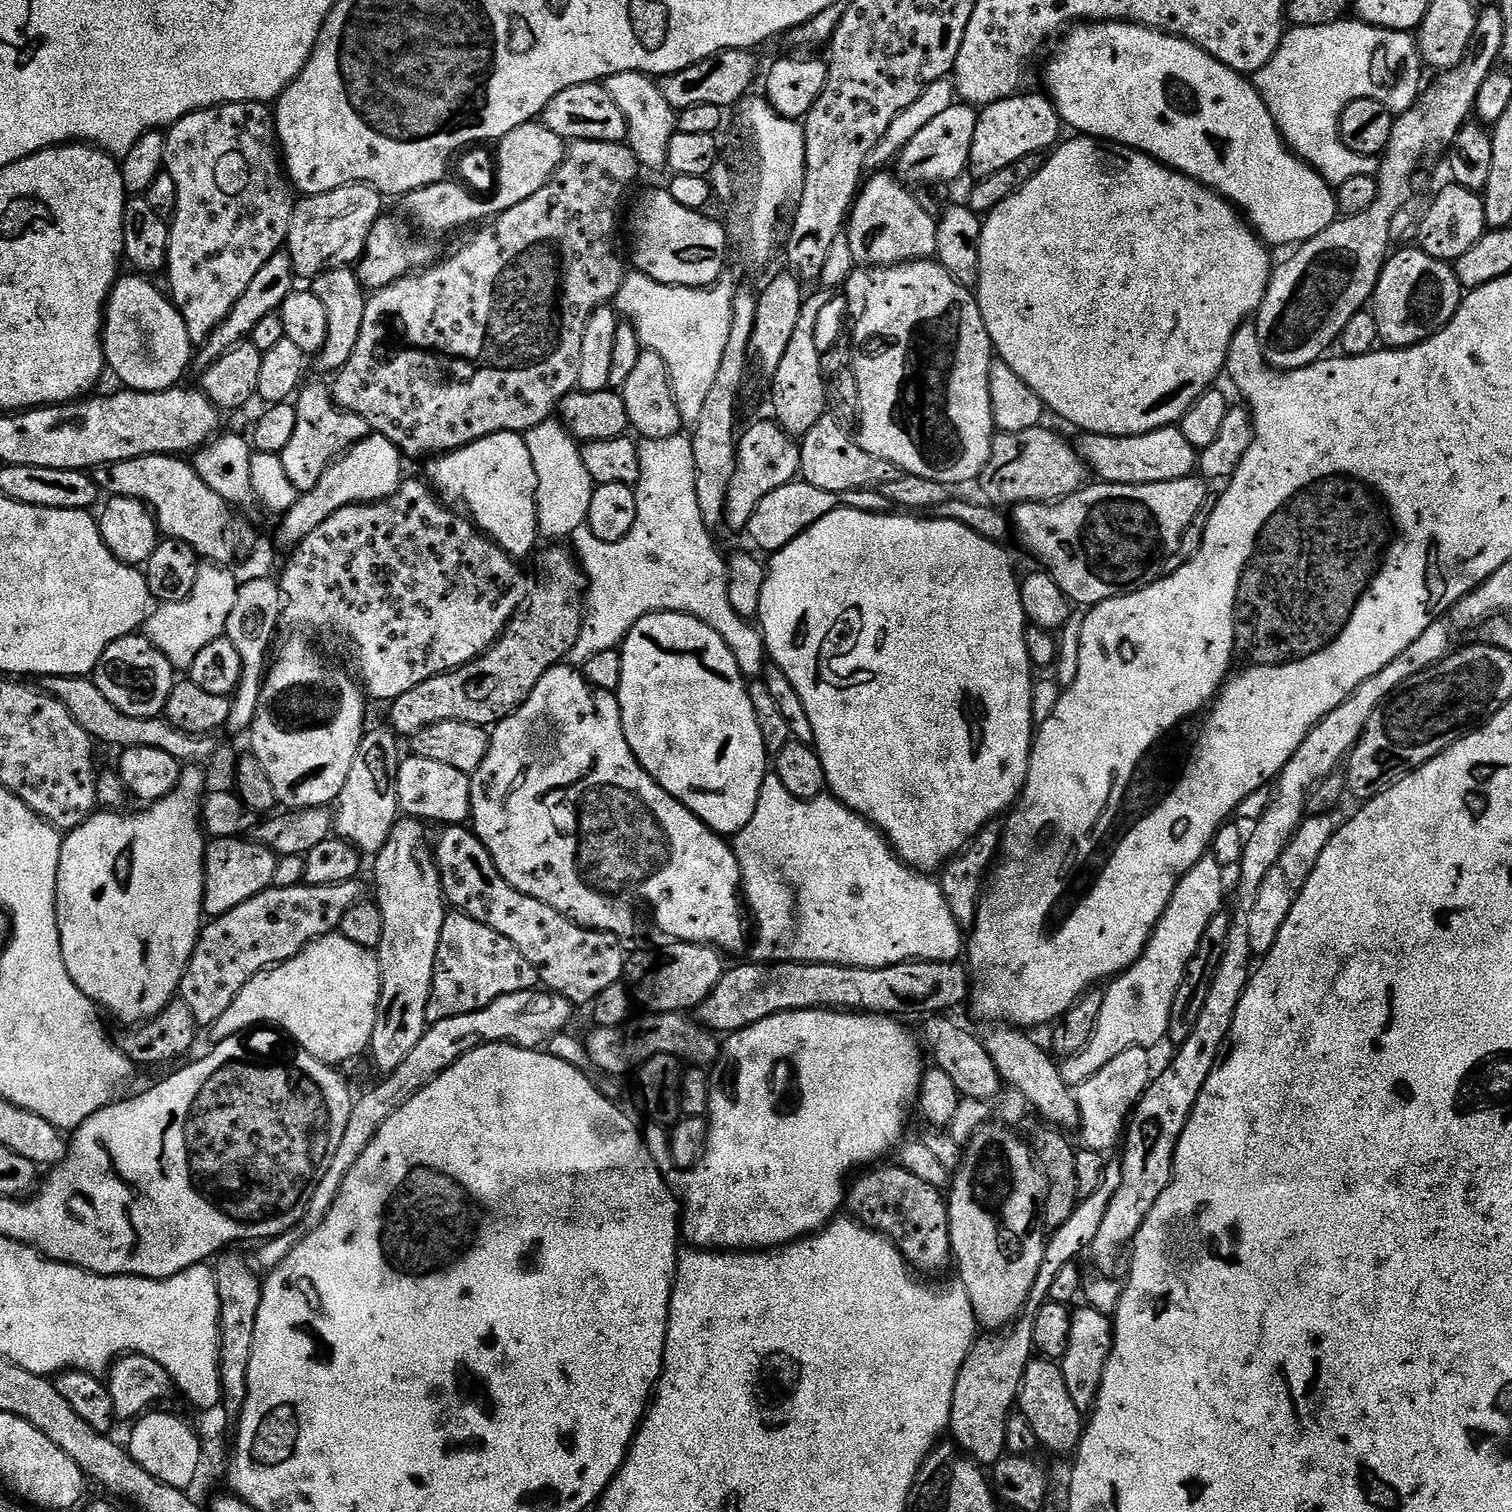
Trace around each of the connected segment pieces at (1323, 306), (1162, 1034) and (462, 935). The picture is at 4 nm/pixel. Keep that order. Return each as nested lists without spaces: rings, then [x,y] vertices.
[[[1492,6],[1492,8],[1479,9],[1476,17],[1476,25],[1474,26],[1474,38],[1470,38],[1470,46],[1466,50],[1466,54],[1462,58],[1462,62],[1458,62],[1458,66],[1454,66],[1449,72],[1441,72],[1435,78],[1436,81],[1432,85],[1423,89],[1422,95],[1419,97],[1417,103],[1413,104],[1407,112],[1399,113],[1395,117],[1392,125],[1392,137],[1388,143],[1387,148],[1382,153],[1382,159],[1380,160],[1380,171],[1376,173],[1374,179],[1376,181],[1376,200],[1370,202],[1370,206],[1366,206],[1366,210],[1362,210],[1362,214],[1354,214],[1353,216],[1344,216],[1338,218],[1333,224],[1326,230],[1322,230],[1322,234],[1318,234],[1314,238],[1310,238],[1305,244],[1299,245],[1295,249],[1296,252],[1292,257],[1289,258],[1285,264],[1277,263],[1272,269],[1272,277],[1268,283],[1268,289],[1264,295],[1264,300],[1260,304],[1260,308],[1257,310],[1254,317],[1254,331],[1256,337],[1260,339],[1260,348],[1264,352],[1264,360],[1271,367],[1277,370],[1291,370],[1293,368],[1309,368],[1311,364],[1315,364],[1317,360],[1321,359],[1325,355],[1324,352],[1328,347],[1335,345],[1339,341],[1342,330],[1346,330],[1346,322],[1350,322],[1350,318],[1354,318],[1354,314],[1365,311],[1369,307],[1374,290],[1378,286],[1378,278],[1382,274],[1384,269],[1384,263],[1388,260],[1390,253],[1393,251],[1394,245],[1392,245],[1392,223],[1396,220],[1396,215],[1407,206],[1412,200],[1412,195],[1416,192],[1416,176],[1415,172],[1419,170],[1420,163],[1423,162],[1427,156],[1436,156],[1439,154],[1447,153],[1448,149],[1452,147],[1454,138],[1458,134],[1458,130],[1463,124],[1469,121],[1469,118],[1473,115],[1473,108],[1475,106],[1475,99],[1478,96],[1478,90],[1482,87],[1482,82],[1488,75],[1491,74],[1492,70],[1497,67],[1498,61],[1501,59],[1504,50],[1504,16],[1500,13],[1499,7]]]
[[[1205,858],[1181,878],[1138,962],[1130,965],[1103,989],[1102,1014],[1098,1014],[1098,1027],[1090,1042],[1079,1054],[1067,1057],[1059,1065],[1061,1077],[1072,1090],[1086,1082],[1086,1078],[1094,1078],[1102,1066],[1108,1065],[1125,1050],[1152,1050],[1160,1039],[1163,1041],[1167,1037],[1170,1006],[1174,1006],[1174,994],[1178,994],[1178,986],[1182,986],[1190,958],[1194,958],[1198,942],[1202,942],[1202,934],[1206,934],[1206,926],[1210,926],[1210,922],[1225,907],[1224,892],[1219,882],[1212,880],[1212,868],[1213,861]]]
[[[449,911],[440,926],[428,1023],[433,1025],[458,1014],[477,1012],[506,994],[531,992],[537,984],[535,966],[526,962],[522,950],[518,950],[510,938],[502,938],[498,930],[482,926],[482,922],[470,918],[465,912]]]

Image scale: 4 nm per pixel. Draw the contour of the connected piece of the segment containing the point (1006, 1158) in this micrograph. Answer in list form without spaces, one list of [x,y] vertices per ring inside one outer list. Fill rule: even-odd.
[[[986,1124],[971,1133],[972,1141],[963,1149],[960,1166],[951,1177],[946,1199],[954,1268],[960,1271],[958,1280],[974,1306],[977,1325],[984,1330],[1003,1330],[1015,1324],[1023,1312],[1034,1278],[1038,1278],[1038,1268],[1042,1266],[1046,1243],[1042,1213],[1048,1181],[1038,1167],[1031,1147],[1023,1139],[1020,1141],[1008,1128]]]

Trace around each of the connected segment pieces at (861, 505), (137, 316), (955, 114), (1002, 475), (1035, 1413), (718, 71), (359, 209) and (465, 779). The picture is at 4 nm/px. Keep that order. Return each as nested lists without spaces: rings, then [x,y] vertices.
[[[795,480],[786,486],[779,487],[778,490],[774,490],[758,504],[753,518],[748,523],[746,534],[760,549],[766,551],[766,554],[771,554],[785,548],[789,542],[800,536],[814,522],[820,521],[826,514],[839,506],[884,515],[889,515],[894,508],[890,500],[877,489],[835,493],[819,490],[818,487],[810,486],[809,483]]]
[[[127,274],[121,275],[117,279],[116,285],[112,288],[112,292],[108,295],[108,307],[104,309],[104,358],[107,364],[107,367],[110,369],[110,372],[113,372],[118,379],[121,380],[123,387],[125,389],[134,391],[134,392],[161,392],[167,388],[175,388],[181,383],[180,380],[184,376],[184,371],[187,370],[188,364],[193,363],[194,360],[194,345],[190,334],[186,330],[186,322],[182,318],[182,314],[176,309],[176,305],[172,303],[171,299],[163,291],[159,292],[154,285],[151,284],[151,279],[145,278],[140,274],[131,274],[132,276],[127,276]]]
[[[963,102],[953,103],[950,110],[938,114],[927,126],[922,126],[900,151],[894,164],[894,175],[905,186],[931,186],[953,183],[955,176],[969,171],[971,142],[974,141],[977,109]]]
[[[1047,426],[1022,430],[1021,432],[1000,432],[993,439],[992,453],[986,462],[983,472],[978,479],[992,506],[1015,506],[1022,503],[1046,503],[1064,500],[1068,495],[1074,494],[1086,484],[1084,479],[1086,465],[1080,459],[1075,447],[1064,441],[1056,432],[1051,432]]]
[[[1047,1358],[1029,1360],[1020,1387],[1018,1412],[1026,1418],[1026,1422],[1030,1422],[1030,1430],[1034,1430],[1037,1445],[1041,1449],[1072,1454],[1080,1445],[1086,1416],[1078,1410],[1074,1398],[1070,1398],[1070,1389],[1066,1386],[1066,1378],[1057,1361]]]
[[[730,48],[727,52],[719,52],[708,60],[676,72],[673,76],[663,77],[659,81],[662,94],[666,102],[670,102],[670,106],[677,110],[707,104],[723,109],[727,109],[728,104],[739,105],[749,95],[747,92],[756,80],[756,60],[752,55],[751,51],[742,48]]]
[[[347,184],[326,194],[304,196],[292,215],[286,241],[297,277],[301,281],[311,282],[332,268],[355,265],[364,255],[374,222],[382,214],[380,200],[381,193],[371,184]]]
[[[415,754],[401,759],[398,770],[400,811],[423,822],[442,822],[444,826],[460,826],[469,821],[472,813],[472,782],[469,773],[454,770],[446,762],[430,762]]]

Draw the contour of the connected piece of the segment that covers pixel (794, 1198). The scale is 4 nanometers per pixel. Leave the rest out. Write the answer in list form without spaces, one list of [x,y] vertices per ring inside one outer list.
[[[811,1008],[801,1012],[779,1012],[770,1018],[762,1018],[762,1022],[749,1028],[743,1028],[741,1032],[731,1033],[723,1041],[722,1055],[715,1065],[712,1076],[711,1104],[707,1115],[707,1119],[710,1121],[708,1145],[700,1161],[693,1168],[679,1168],[674,1160],[669,1129],[659,1122],[650,1122],[647,1128],[646,1126],[644,1128],[647,1150],[650,1151],[650,1156],[658,1166],[669,1190],[680,1203],[683,1239],[689,1245],[705,1250],[731,1250],[734,1252],[775,1250],[797,1240],[803,1240],[805,1236],[813,1235],[827,1228],[833,1220],[837,1219],[839,1212],[836,1211],[843,1206],[844,1196],[846,1200],[848,1172],[855,1173],[865,1166],[872,1166],[883,1161],[887,1157],[884,1156],[887,1152],[895,1153],[905,1139],[904,1127],[908,1124],[908,1107],[911,1104],[913,1107],[919,1101],[926,1075],[926,1063],[924,1064],[923,1058],[920,1057],[922,1044],[917,1033],[915,1036],[904,1024],[907,1023],[875,1012]]]

